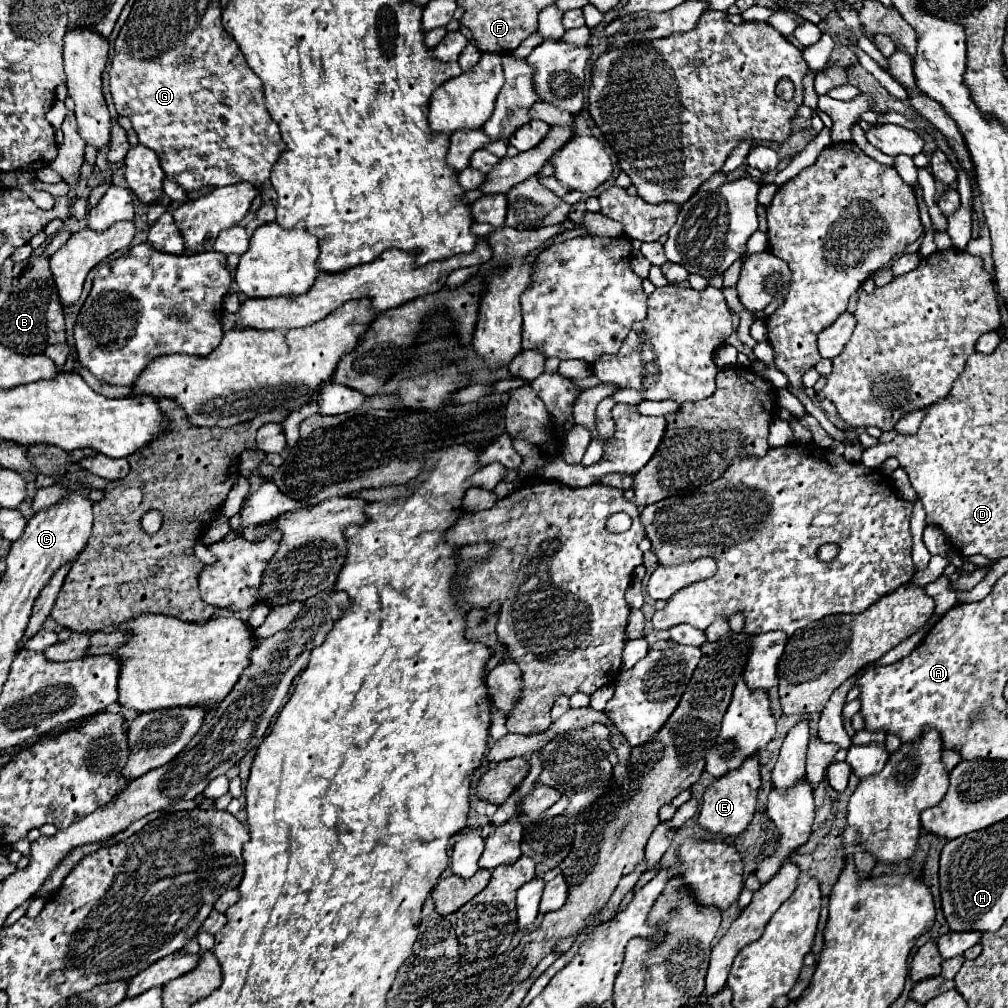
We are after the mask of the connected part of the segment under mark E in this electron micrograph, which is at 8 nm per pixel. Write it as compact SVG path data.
M747 760L743 768L737 768L735 772L727 772L725 776L717 778L703 796L701 812L699 812L699 826L707 832L719 832L721 836L737 836L741 834L755 812L755 796L759 790L759 764L757 760Z

